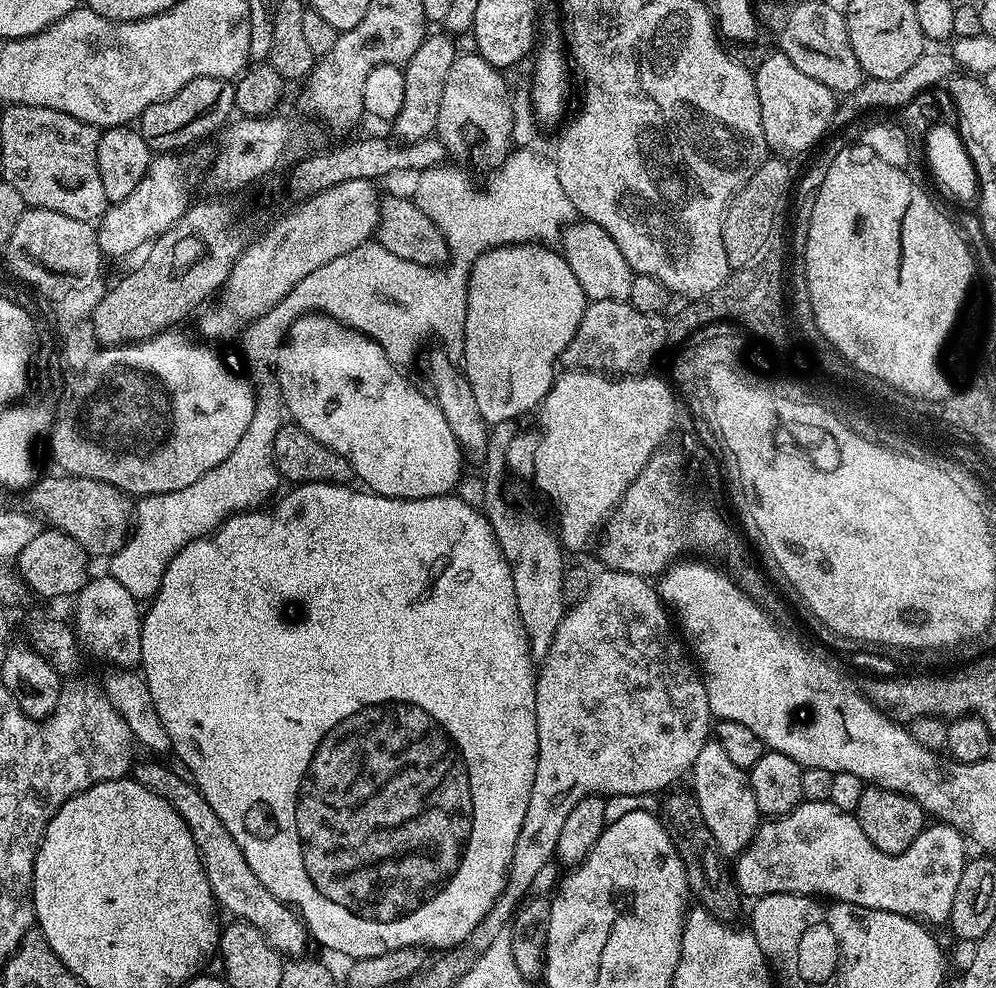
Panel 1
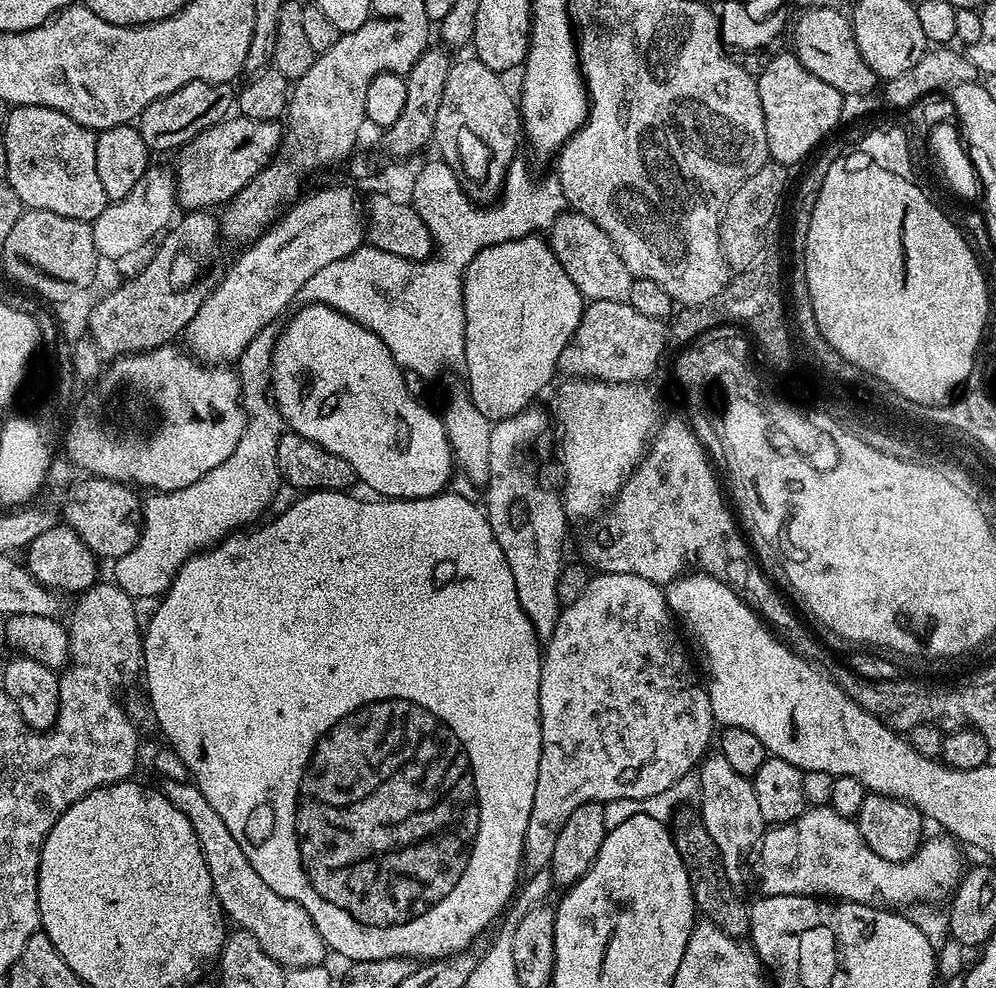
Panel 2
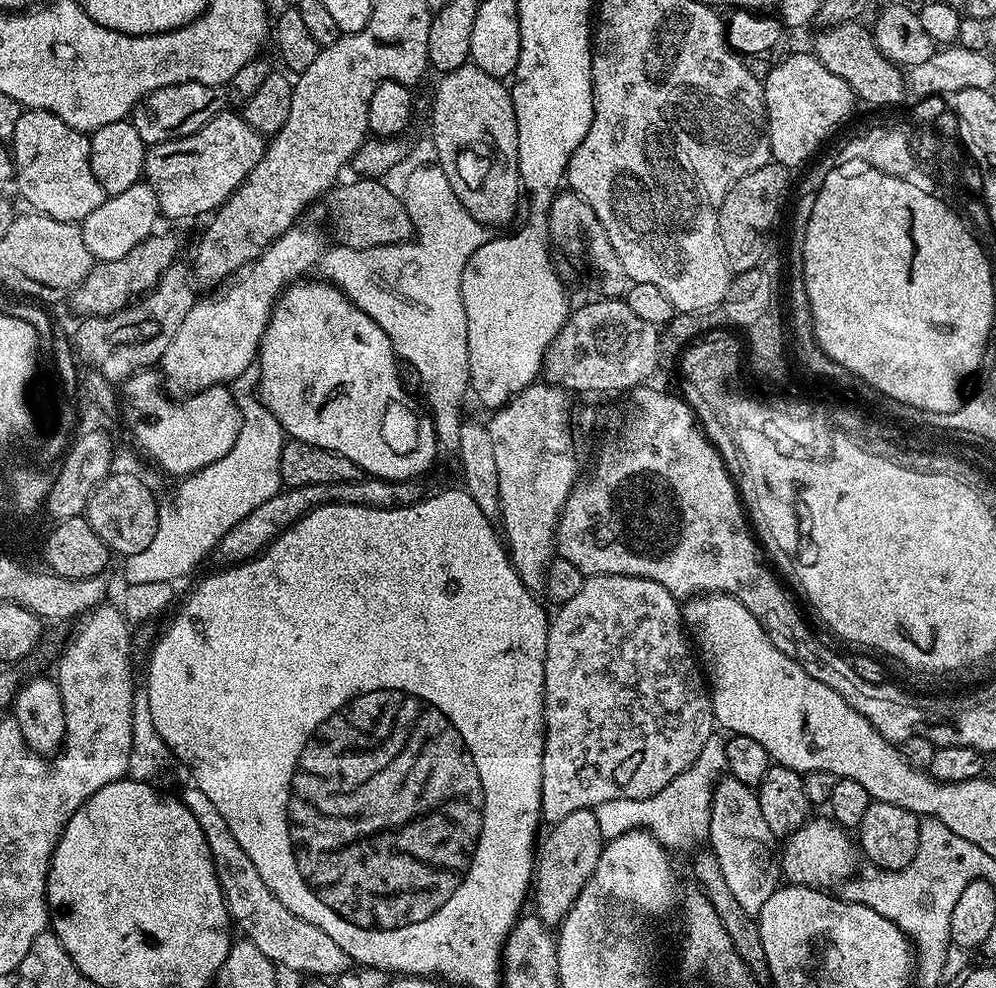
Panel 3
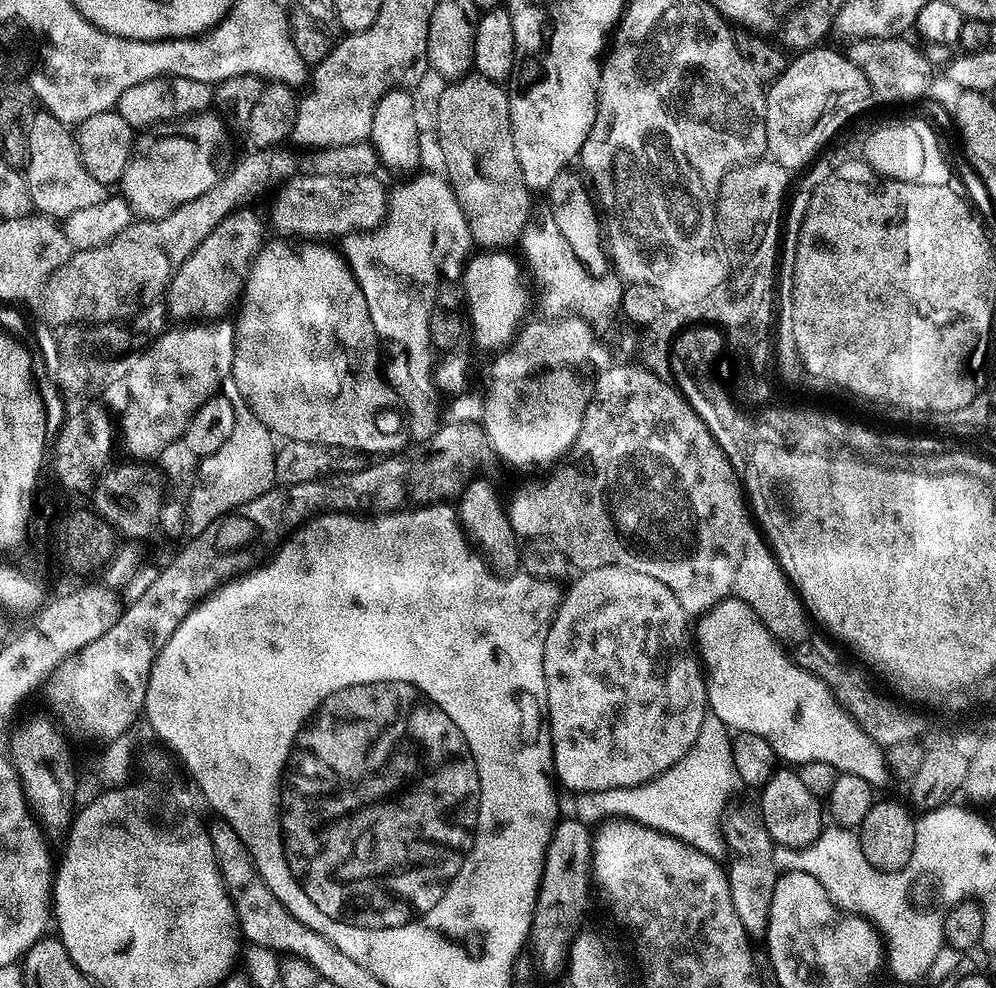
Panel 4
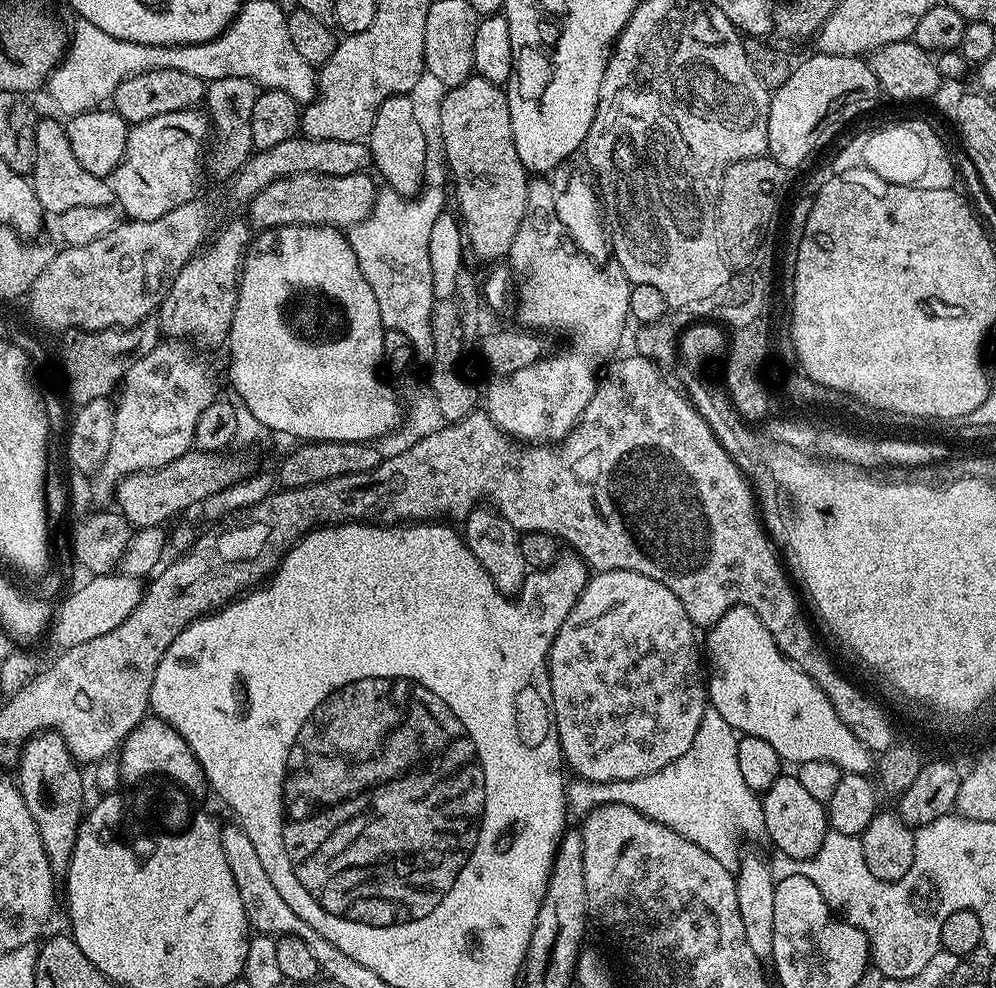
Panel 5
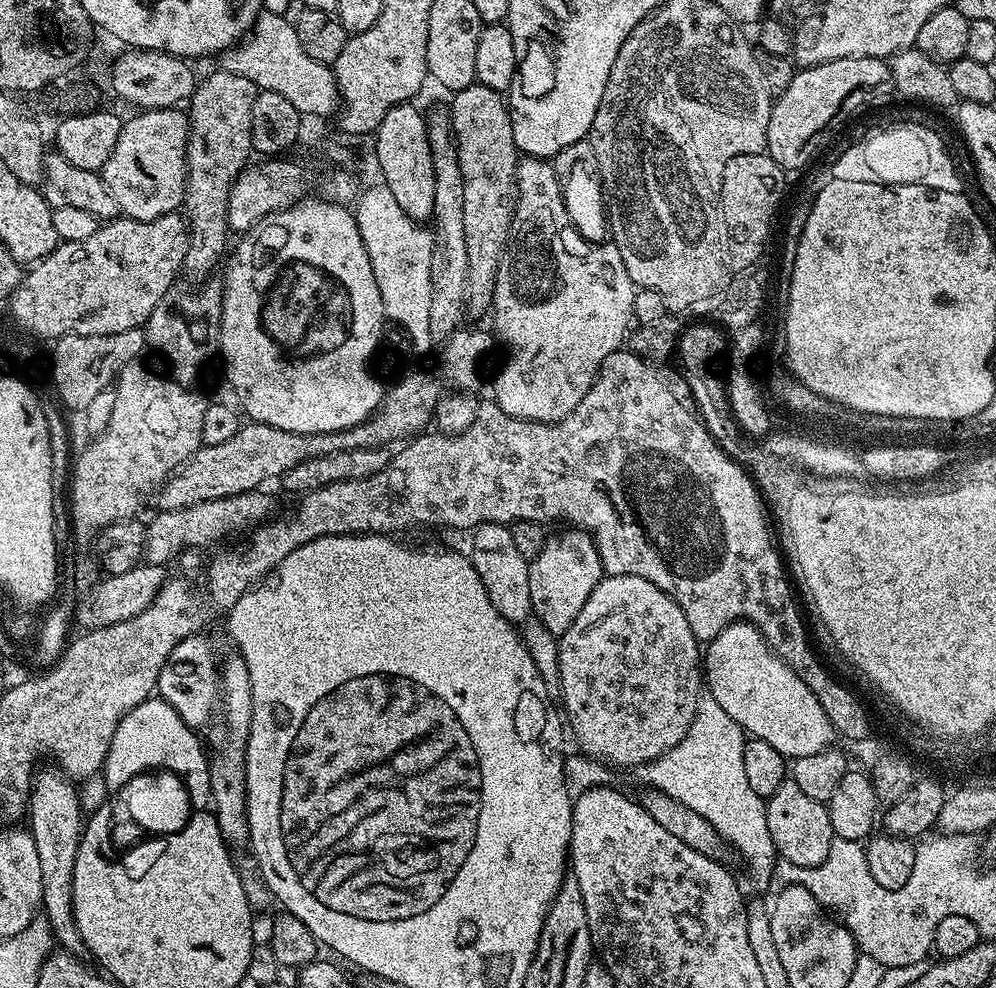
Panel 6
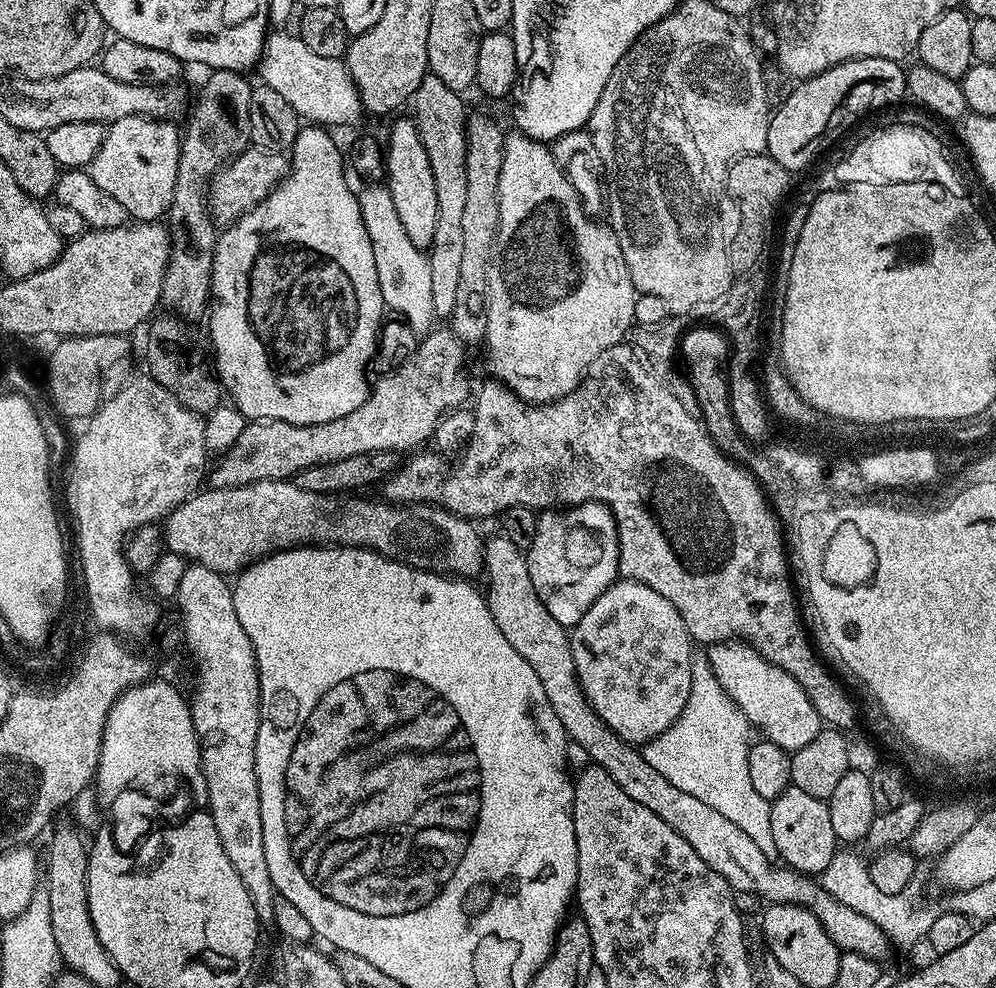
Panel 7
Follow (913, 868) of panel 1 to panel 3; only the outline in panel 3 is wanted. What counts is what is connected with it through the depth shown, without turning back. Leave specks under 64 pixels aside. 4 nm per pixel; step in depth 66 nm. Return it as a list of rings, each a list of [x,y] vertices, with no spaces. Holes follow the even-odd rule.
[[[809,818],[798,830],[783,841],[778,852],[778,868],[783,879],[790,884],[807,884],[810,888],[831,889],[831,884],[840,886],[857,873],[858,848],[847,831],[835,820]]]

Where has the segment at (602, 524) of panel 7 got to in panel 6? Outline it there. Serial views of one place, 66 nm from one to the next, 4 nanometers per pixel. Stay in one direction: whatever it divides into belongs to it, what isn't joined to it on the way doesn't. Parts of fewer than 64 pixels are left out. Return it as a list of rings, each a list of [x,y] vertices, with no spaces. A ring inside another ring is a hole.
[[[574,527],[564,531],[568,532],[560,532],[557,536],[549,535],[545,539],[543,553],[534,561],[536,575],[532,586],[534,616],[554,634],[564,632],[570,626],[570,622],[578,618],[578,610],[586,606],[586,598],[590,598],[594,586],[598,586],[598,582],[605,575],[592,533]]]

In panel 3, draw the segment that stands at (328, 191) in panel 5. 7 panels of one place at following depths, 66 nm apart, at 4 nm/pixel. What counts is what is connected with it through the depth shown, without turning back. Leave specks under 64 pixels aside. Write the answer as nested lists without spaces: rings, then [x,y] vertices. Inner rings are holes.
[[[356,178],[353,184],[341,183],[327,193],[328,216],[336,227],[336,236],[341,245],[349,248],[373,248],[402,244],[413,239],[410,214],[403,199],[376,178]]]

